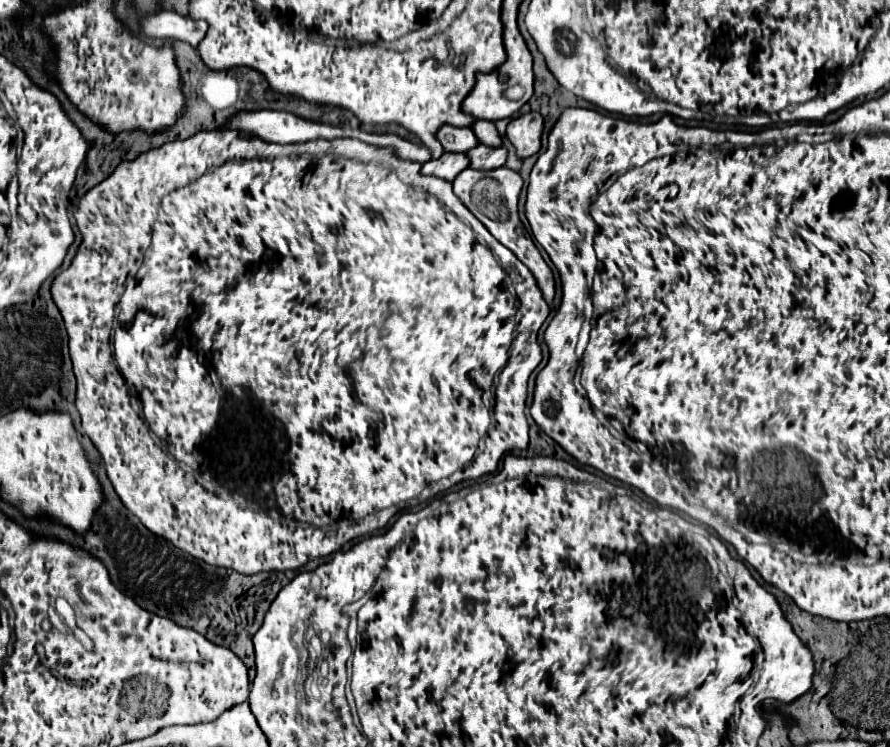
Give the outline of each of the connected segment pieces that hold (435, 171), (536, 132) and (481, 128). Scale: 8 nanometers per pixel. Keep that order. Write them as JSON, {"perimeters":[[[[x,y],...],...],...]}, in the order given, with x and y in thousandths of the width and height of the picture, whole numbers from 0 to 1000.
{"perimeters":[[[[500,203],[493,214],[484,214],[478,217],[473,225],[473,233],[482,233],[482,236],[491,236],[498,241],[509,244],[513,238],[516,230],[520,230],[527,222],[527,212],[525,206],[516,206],[516,203]]],[[[606,150],[588,153],[574,161],[570,169],[570,185],[581,198],[581,209],[585,214],[606,203],[608,179],[610,179],[610,155]]],[[[536,161],[531,166],[531,177],[534,177],[534,182],[538,185],[540,193],[554,195],[554,198],[563,195],[563,182],[561,182],[561,177],[558,177],[558,171],[556,171],[554,163],[549,163],[549,161]]]]}

